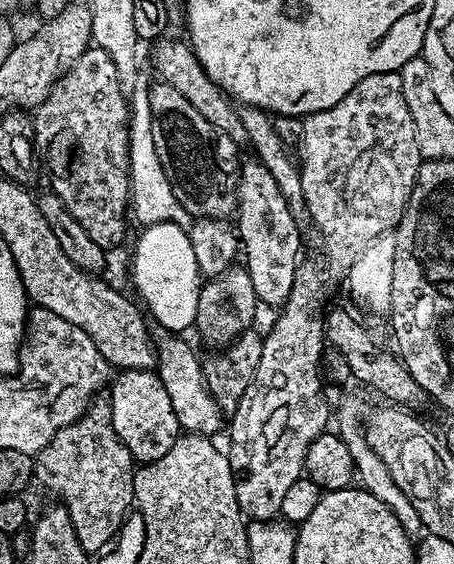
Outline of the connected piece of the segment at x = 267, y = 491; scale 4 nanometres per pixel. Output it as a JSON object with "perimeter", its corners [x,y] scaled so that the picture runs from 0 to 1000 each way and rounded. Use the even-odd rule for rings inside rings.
{"perimeter":[[[835,128],[833,131],[815,131],[806,138],[797,138],[797,145],[789,145],[780,152],[780,160],[771,160],[771,167],[762,167],[762,174],[753,174],[753,181],[744,181],[736,188],[727,188],[727,195],[700,195],[687,206],[667,207],[670,238],[667,248],[656,257],[656,289],[661,293],[661,314],[665,316],[665,344],[674,351],[674,365],[685,395],[694,397],[705,411],[711,434],[705,443],[709,447],[709,463],[700,461],[694,468],[678,465],[659,466],[650,479],[650,489],[661,489],[678,511],[678,518],[648,518],[639,514],[637,525],[628,537],[615,548],[615,560],[601,574],[595,589],[584,603],[575,605],[573,631],[568,656],[562,658],[562,670],[555,681],[542,688],[542,697],[533,702],[533,713],[526,715],[520,729],[509,736],[507,745],[507,791],[498,794],[502,817],[509,821],[509,833],[518,840],[518,879],[524,883],[524,894],[531,913],[548,924],[597,922],[601,924],[621,906],[626,879],[634,874],[634,867],[661,846],[667,846],[674,801],[681,798],[683,787],[700,770],[720,764],[725,748],[731,741],[731,723],[722,720],[709,688],[714,677],[709,672],[709,640],[718,621],[718,596],[711,587],[687,590],[687,537],[698,534],[705,525],[727,523],[751,500],[764,491],[769,479],[780,465],[795,450],[795,443],[806,433],[822,427],[824,422],[837,420],[844,413],[870,406],[883,387],[890,383],[890,374],[899,363],[903,344],[919,323],[919,309],[932,291],[932,277],[921,266],[919,239],[912,234],[912,216],[903,204],[903,195],[894,188],[894,174],[885,167],[885,138],[879,128]]]}

